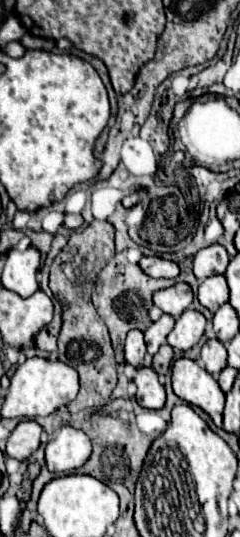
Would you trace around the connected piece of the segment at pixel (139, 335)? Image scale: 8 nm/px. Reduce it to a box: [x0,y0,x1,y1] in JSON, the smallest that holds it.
[125,330,145,368]

